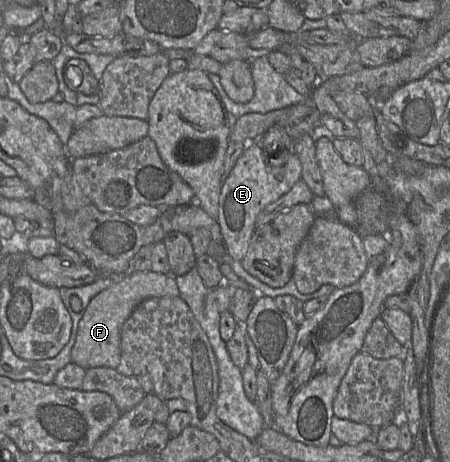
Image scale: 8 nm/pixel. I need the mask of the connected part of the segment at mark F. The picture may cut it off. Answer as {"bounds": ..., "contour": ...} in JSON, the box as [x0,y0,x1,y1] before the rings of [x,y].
{"bounds":[71,271,180,370],"contour":[[[129,271],[120,281],[93,297],[79,322],[77,337],[71,350],[71,362],[86,370],[95,367],[116,369],[121,361],[122,325],[142,301],[151,297],[180,296],[175,278],[171,273]]]}

